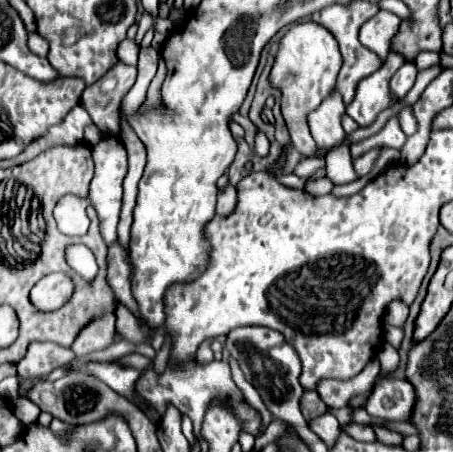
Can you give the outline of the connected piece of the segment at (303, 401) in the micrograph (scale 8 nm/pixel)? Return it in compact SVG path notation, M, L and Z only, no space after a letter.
M310 390L310 392L304 392L304 394L302 394L302 398L300 398L300 410L302 410L302 416L306 418L306 422L310 422L312 418L322 416L328 408L326 408L326 404L320 400L318 392Z

